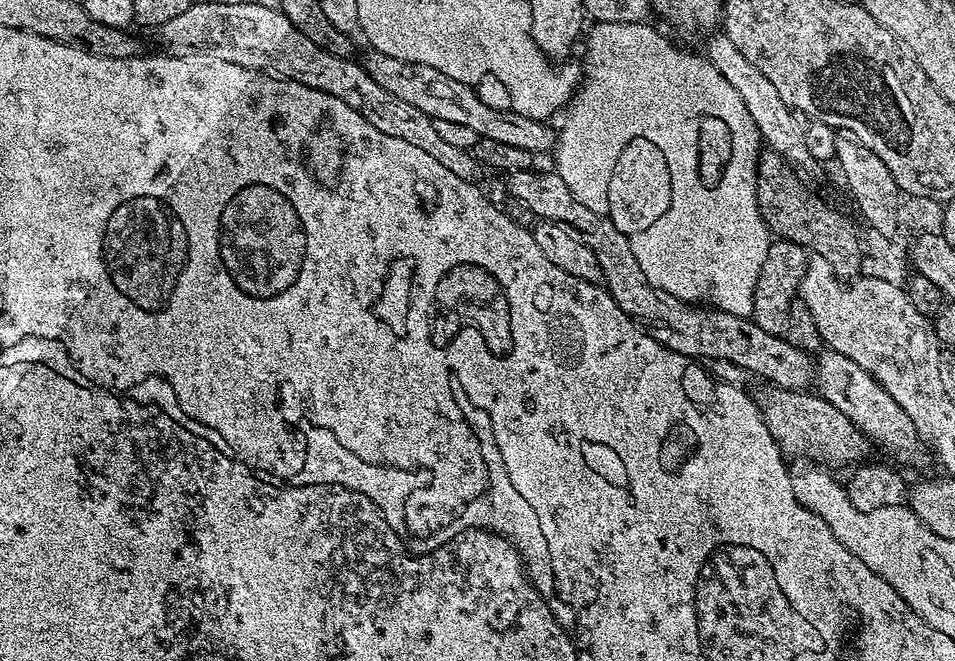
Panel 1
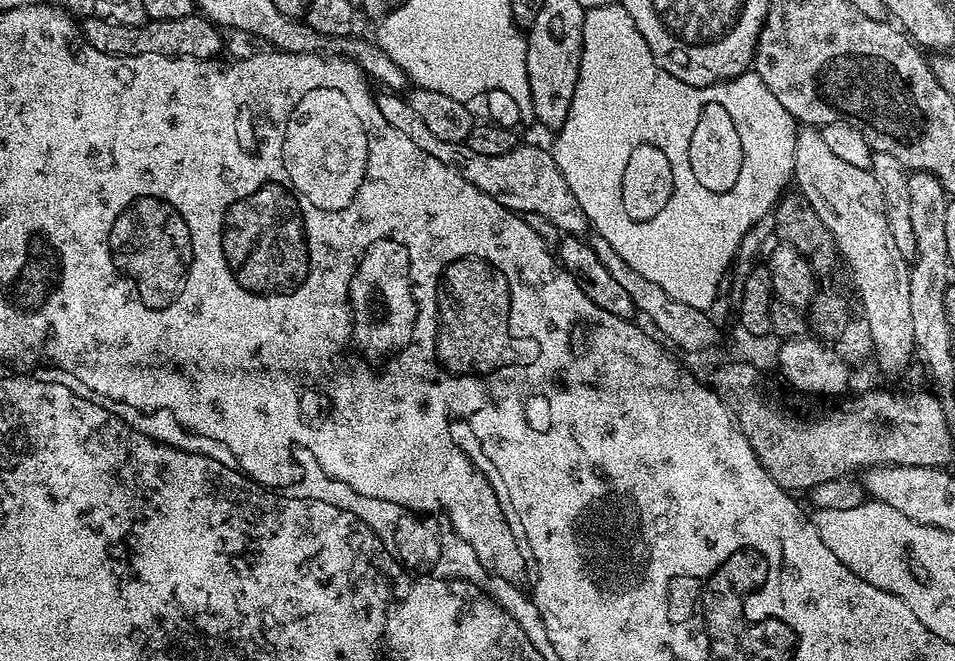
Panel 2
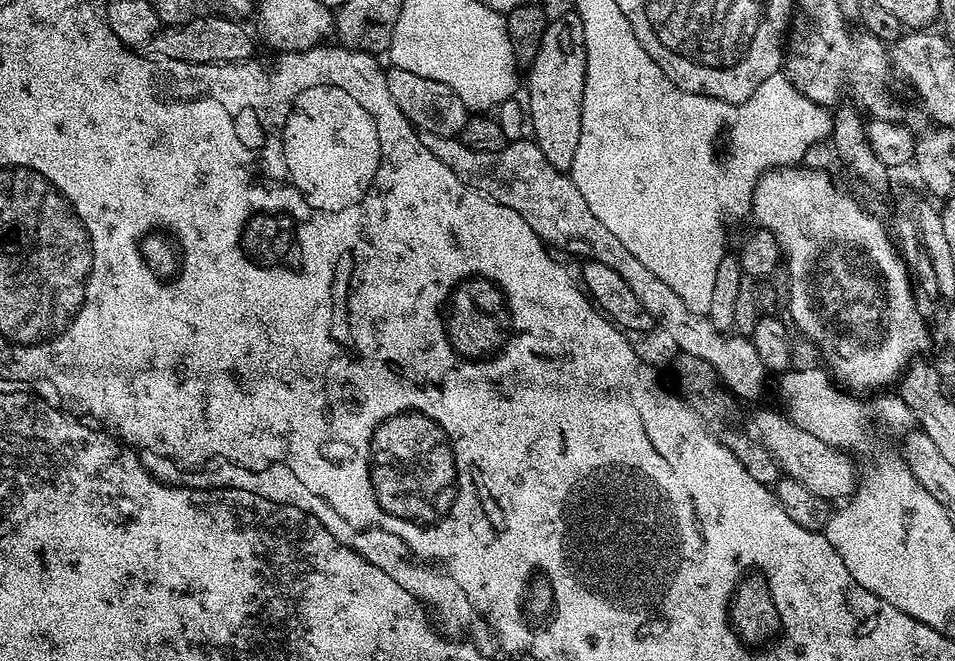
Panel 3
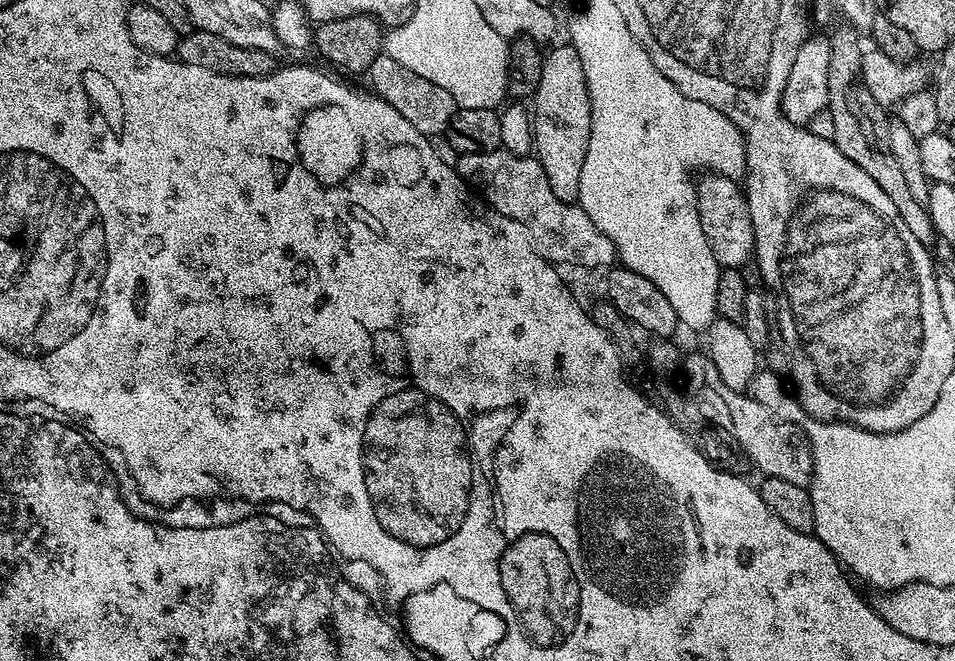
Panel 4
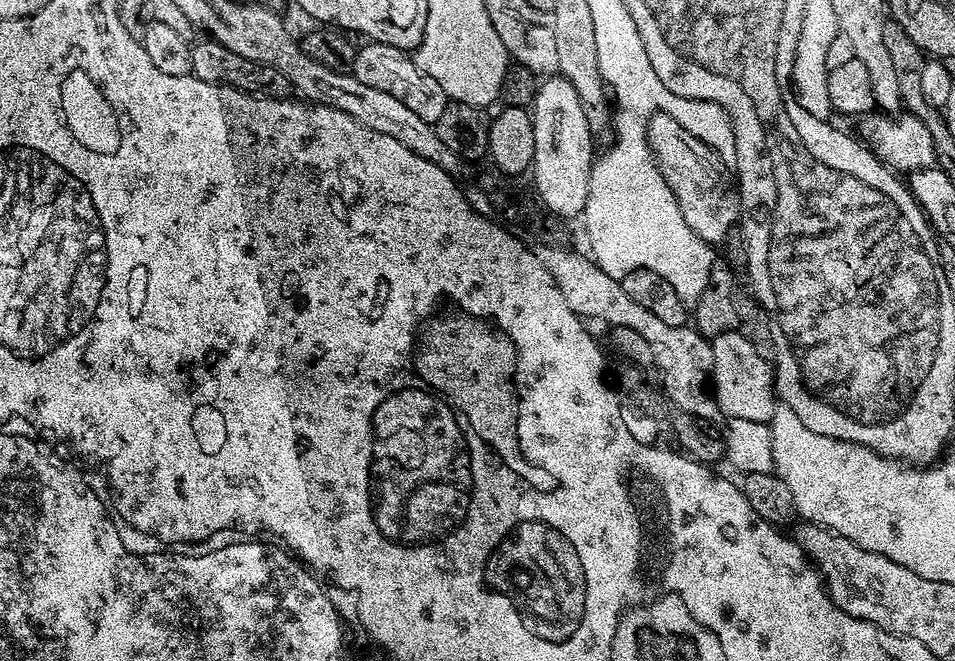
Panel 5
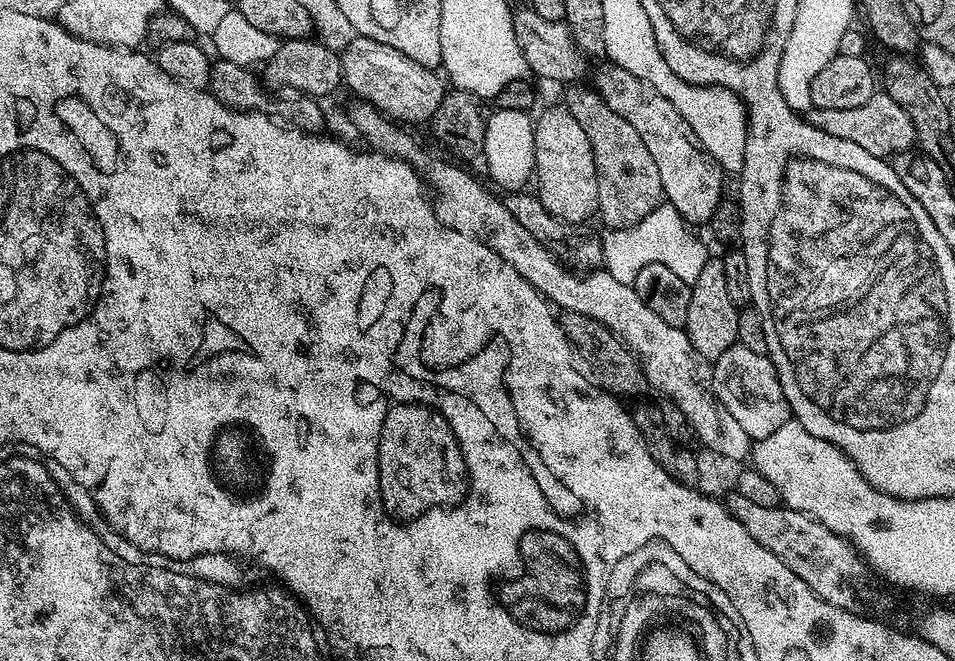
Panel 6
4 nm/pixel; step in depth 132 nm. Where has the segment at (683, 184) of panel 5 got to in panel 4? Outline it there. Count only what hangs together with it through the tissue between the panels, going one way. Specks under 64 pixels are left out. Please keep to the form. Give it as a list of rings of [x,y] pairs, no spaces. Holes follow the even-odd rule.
[[[704,174],[696,184],[694,195],[702,234],[706,234],[706,242],[710,242],[710,250],[720,263],[721,269],[743,269],[753,259],[756,250],[754,226],[750,222],[750,211],[743,187],[731,176]]]

